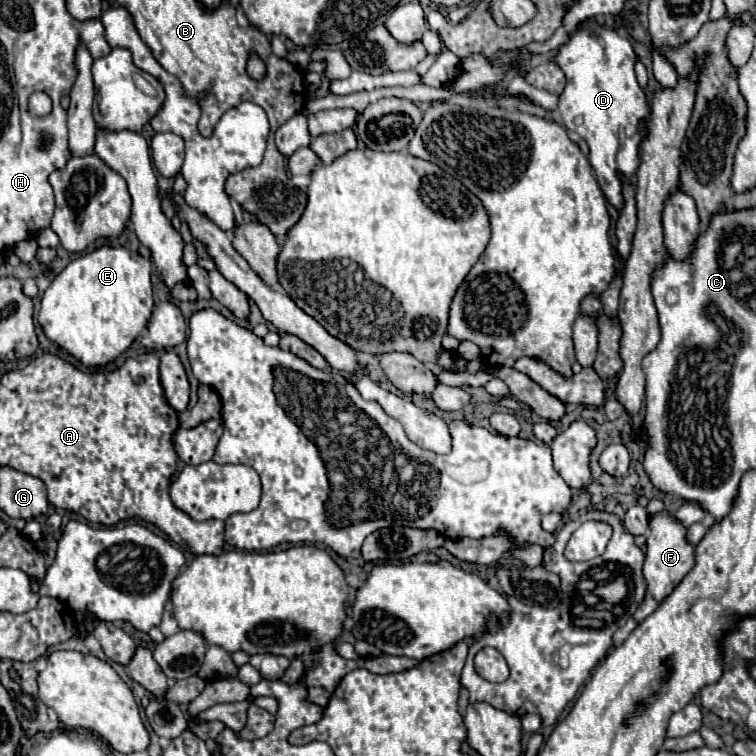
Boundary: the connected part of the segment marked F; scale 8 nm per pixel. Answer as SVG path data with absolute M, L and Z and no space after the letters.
M666 510L650 516L648 540L646 540L648 550L646 550L646 562L644 562L644 578L646 578L646 584L648 584L648 592L658 602L662 602L694 566L694 546L688 542L686 532L688 532L686 526L682 526L682 522L678 522Z

